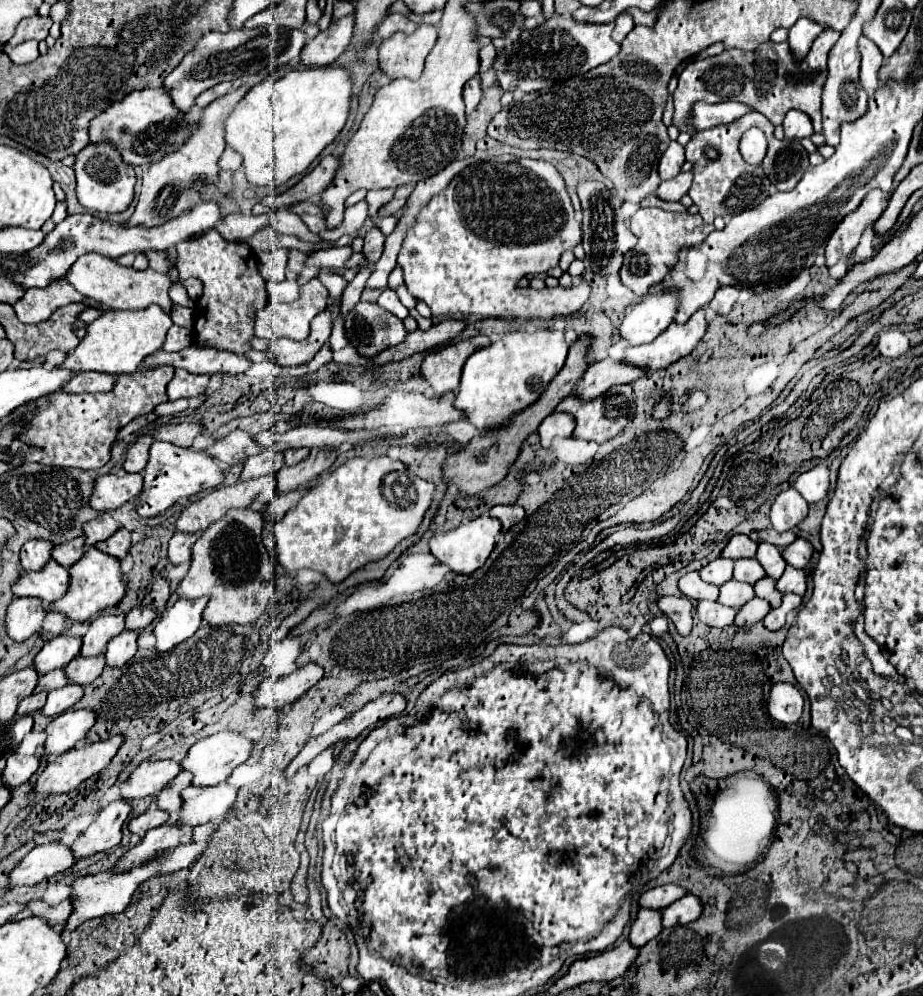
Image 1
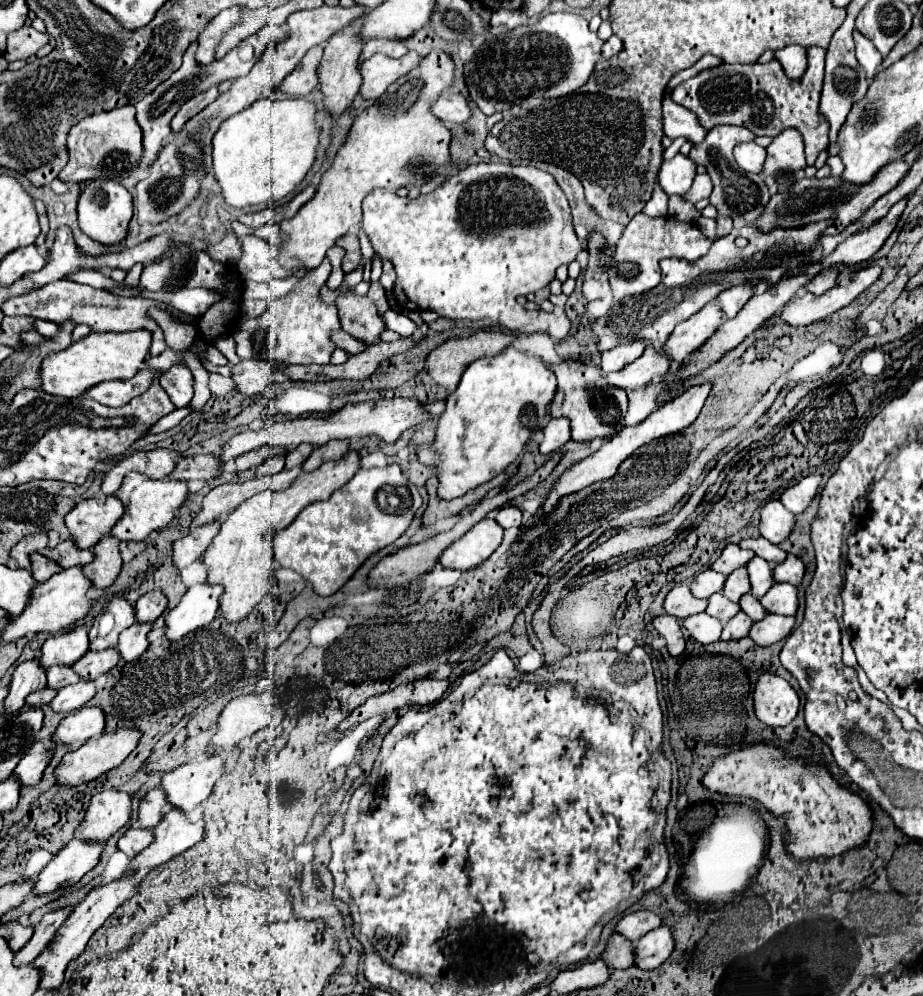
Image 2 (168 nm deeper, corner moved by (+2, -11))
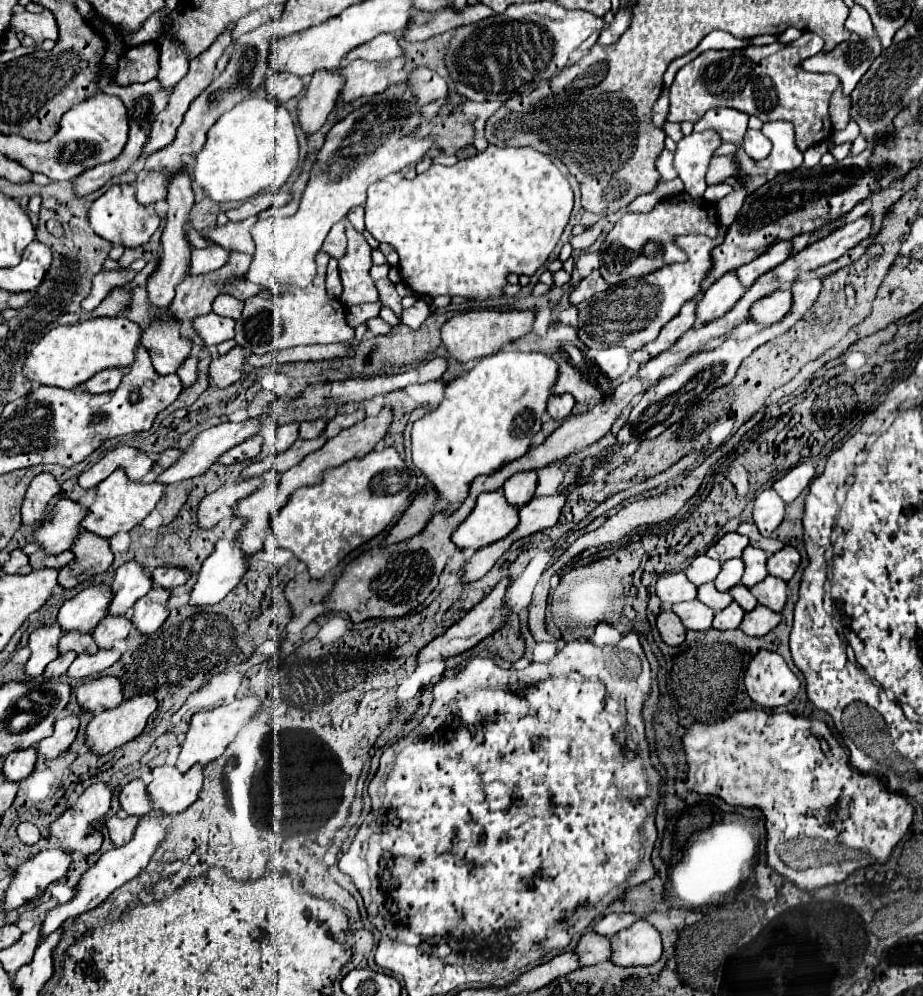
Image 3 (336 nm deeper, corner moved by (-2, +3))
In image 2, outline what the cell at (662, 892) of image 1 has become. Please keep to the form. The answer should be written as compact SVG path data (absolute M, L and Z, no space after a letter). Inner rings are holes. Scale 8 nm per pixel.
M642 910L642 912L626 914L622 920L618 920L614 932L622 934L626 940L638 940L644 934L648 934L650 930L658 928L660 922L662 922L660 916L652 916L652 912Z

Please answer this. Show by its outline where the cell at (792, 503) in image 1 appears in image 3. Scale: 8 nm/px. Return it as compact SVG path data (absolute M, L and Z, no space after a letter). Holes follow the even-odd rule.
M772 488L758 494L758 498L754 500L754 524L764 536L770 536L780 526L784 518L784 508L784 500Z

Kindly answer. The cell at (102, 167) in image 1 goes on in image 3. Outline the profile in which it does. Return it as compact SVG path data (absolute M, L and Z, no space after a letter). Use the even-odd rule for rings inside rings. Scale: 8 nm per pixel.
M114 184L104 192L98 200L90 206L90 226L92 230L106 238L112 244L124 244L124 246L140 246L150 240L150 236L156 232L160 224L158 214L152 206L140 206L134 198L134 186L132 184Z

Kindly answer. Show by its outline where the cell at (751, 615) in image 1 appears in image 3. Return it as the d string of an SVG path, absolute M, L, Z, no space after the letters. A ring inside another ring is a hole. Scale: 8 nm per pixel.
M732 602L728 608L716 612L714 616L714 628L716 630L732 630L732 628L738 628L742 618L744 618L744 610L740 610L740 606L736 606L736 602Z

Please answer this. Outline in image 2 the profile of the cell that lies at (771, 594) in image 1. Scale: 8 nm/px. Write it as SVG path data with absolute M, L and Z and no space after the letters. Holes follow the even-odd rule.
M744 594L742 598L740 598L740 610L742 612L746 612L754 622L758 622L758 620L762 620L764 616L766 616L766 612L764 612L764 608L760 608L760 602L758 602L758 598L754 598L752 594Z

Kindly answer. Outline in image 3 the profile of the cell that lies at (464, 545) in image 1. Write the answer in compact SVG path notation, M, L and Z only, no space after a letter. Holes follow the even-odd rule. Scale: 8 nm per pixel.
M502 492L478 496L472 514L454 530L452 542L460 550L480 550L504 538L518 524L518 510L506 502Z

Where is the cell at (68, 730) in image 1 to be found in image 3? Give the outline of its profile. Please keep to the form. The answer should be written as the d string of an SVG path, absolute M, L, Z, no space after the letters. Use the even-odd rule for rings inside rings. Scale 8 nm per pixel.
M96 678L88 680L78 688L78 706L86 712L96 710L110 710L120 706L122 690L118 678Z

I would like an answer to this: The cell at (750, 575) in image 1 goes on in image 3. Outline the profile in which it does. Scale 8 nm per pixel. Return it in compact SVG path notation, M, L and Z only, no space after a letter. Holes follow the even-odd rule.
M740 558L728 560L722 564L722 570L720 570L718 578L714 580L714 584L720 592L728 592L732 586L736 586L740 582L742 574L744 574L744 562Z

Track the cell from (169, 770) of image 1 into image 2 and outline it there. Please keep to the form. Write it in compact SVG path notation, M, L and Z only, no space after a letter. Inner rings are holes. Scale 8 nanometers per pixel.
M104 790L94 794L84 818L80 822L78 838L86 842L104 844L116 830L120 830L132 812L132 796L120 790Z

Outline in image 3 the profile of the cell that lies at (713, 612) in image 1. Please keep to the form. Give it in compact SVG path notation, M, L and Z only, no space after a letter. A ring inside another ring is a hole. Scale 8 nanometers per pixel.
M700 600L674 604L672 610L680 616L684 626L690 628L690 630L708 630L708 628L712 628L714 610L710 606L704 606Z

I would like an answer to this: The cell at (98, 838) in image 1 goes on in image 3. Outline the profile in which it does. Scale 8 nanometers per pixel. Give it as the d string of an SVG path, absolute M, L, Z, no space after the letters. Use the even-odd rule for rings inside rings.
M48 848L38 852L34 858L26 860L16 868L2 908L12 910L26 904L32 898L40 898L52 882L68 874L72 862L74 854L68 854L60 848Z

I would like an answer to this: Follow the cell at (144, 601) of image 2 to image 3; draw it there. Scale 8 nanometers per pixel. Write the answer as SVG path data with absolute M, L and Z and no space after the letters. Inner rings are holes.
M156 568L152 572L154 586L166 588L166 590L174 590L176 586L182 586L188 578L190 574L184 568Z

